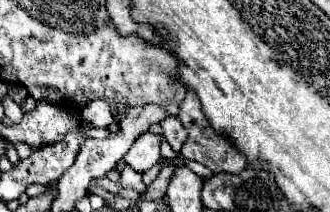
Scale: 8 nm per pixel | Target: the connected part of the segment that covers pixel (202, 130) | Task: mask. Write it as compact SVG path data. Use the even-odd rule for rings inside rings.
M191 88L187 90L187 96L181 104L181 112L179 112L179 118L187 130L187 140L181 148L181 156L187 158L187 160L197 160L201 162L203 166L207 166L209 170L213 170L215 174L217 172L231 172L231 174L239 174L241 170L245 170L247 166L247 158L243 152L239 152L233 144L229 144L229 138L225 138L225 134L219 134L211 124L209 120L205 120L205 114L201 110L201 102L197 100L197 94L191 92Z

